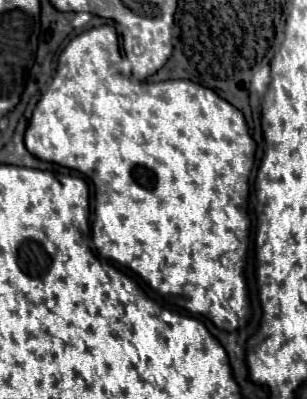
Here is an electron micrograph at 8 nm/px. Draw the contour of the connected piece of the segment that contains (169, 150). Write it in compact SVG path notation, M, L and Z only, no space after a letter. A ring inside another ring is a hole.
M101 25L89 29L75 39L61 51L57 61L57 73L41 95L39 103L33 109L29 127L25 131L25 147L27 151L41 159L51 161L69 169L83 173L95 187L95 221L93 221L93 245L97 253L113 263L119 263L139 275L157 295L179 295L185 299L185 309L193 314L202 314L215 327L225 331L235 331L239 325L239 317L251 313L247 301L247 285L243 279L245 267L245 253L247 253L247 235L249 235L249 217L247 217L247 195L249 195L249 175L255 163L255 141L247 131L247 123L243 113L237 111L231 103L221 99L215 91L201 87L191 81L161 81L161 83L141 83L129 81L129 77L115 73L115 55L119 55L119 41L117 31L109 25Z

